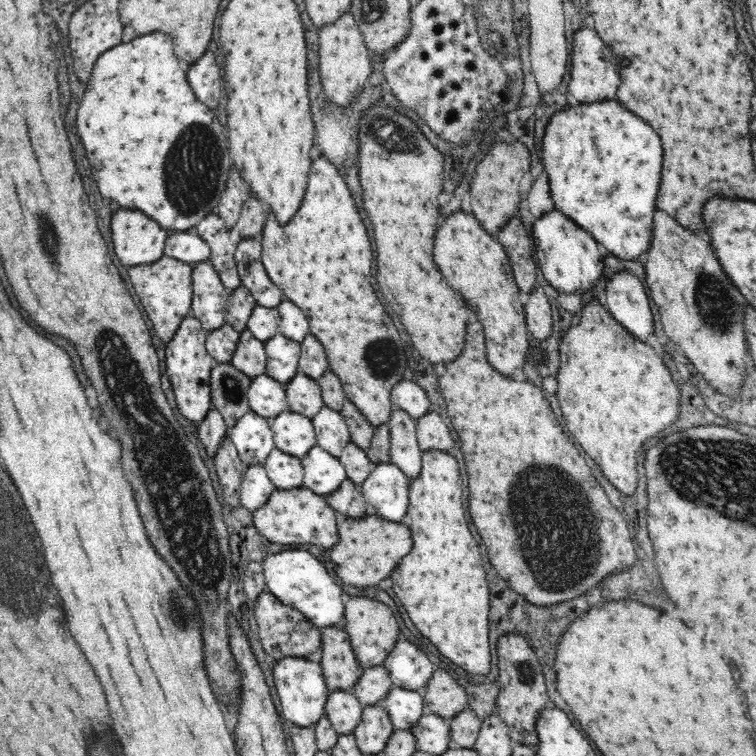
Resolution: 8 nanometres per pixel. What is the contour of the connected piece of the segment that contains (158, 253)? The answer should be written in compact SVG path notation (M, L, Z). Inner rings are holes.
M118 210L112 216L116 258L124 266L152 264L160 260L170 232L139 210Z

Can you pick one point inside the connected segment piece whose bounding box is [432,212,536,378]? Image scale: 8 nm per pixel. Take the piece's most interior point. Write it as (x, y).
(473, 262)

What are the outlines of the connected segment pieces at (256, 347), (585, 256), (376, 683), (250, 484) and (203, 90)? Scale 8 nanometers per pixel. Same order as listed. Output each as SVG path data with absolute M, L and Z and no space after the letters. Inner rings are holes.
M247 328L240 333L238 347L231 363L250 378L265 374L268 356L265 344L258 340Z
M553 209L536 218L531 238L536 247L536 260L540 264L540 270L559 293L574 292L578 289L582 292L588 291L602 276L604 257L596 247L598 241L559 210Z
M380 666L363 669L358 682L354 684L352 692L357 696L360 704L365 707L370 704L382 703L384 696L393 688L387 670Z
M265 465L248 466L241 482L240 505L254 512L268 502L268 496L274 489Z
M206 52L204 58L198 60L188 70L188 82L194 94L200 98L200 102L208 104L210 108L218 106L222 96L222 84L220 84L220 68L212 52Z

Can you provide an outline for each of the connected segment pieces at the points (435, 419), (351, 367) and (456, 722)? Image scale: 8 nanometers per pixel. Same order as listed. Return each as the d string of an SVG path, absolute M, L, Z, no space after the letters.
M429 412L416 420L416 434L422 452L428 450L450 452L454 446L445 417L439 416L436 412Z
M326 157L318 158L316 162L310 167L309 181L307 189L296 212L296 216L292 216L294 220L286 222L284 226L279 224L275 219L275 215L271 212L266 212L266 222L262 228L260 239L262 241L262 256L261 261L265 266L268 276L272 279L272 282L282 290L285 298L292 301L308 318L310 322L309 332L313 334L324 346L329 368L332 372L336 373L338 379L342 383L343 389L346 392L346 398L350 402L353 402L354 406L358 408L358 411L366 417L366 420L374 427L380 426L380 424L387 424L390 420L391 410L394 405L391 402L391 390L394 388L394 384L398 384L398 381L403 380L404 371L406 369L406 354L404 354L404 344L402 344L402 338L398 336L398 330L392 326L392 320L388 318L384 306L380 304L378 296L374 294L374 288L372 288L372 276L370 276L370 270L372 270L372 246L370 246L370 238L368 238L368 232L366 232L366 226L362 224L362 218L354 206L355 202L350 196L349 188L346 181L342 178L338 169L334 165L330 164Z
M467 708L448 720L448 724L451 732L449 748L472 749L482 726L482 720L478 718L476 713Z

